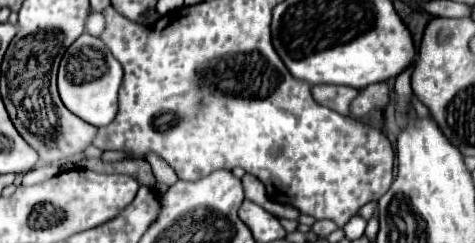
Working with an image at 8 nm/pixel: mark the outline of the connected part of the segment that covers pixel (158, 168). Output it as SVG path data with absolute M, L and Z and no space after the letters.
M148 154L146 160L150 162L153 175L156 176L158 182L162 182L162 184L166 184L166 186L172 186L172 184L178 180L176 172L174 172L174 170L172 170L160 156L156 156L156 154Z

